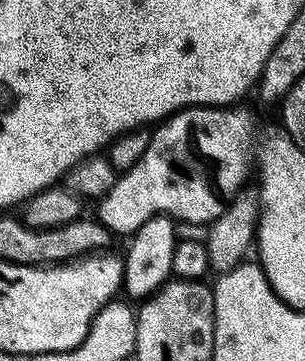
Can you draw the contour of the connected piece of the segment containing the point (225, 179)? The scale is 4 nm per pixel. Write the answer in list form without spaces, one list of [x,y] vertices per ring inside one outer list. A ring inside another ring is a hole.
[[[229,105],[223,107],[186,107],[183,111],[177,111],[175,115],[168,116],[152,131],[152,140],[150,146],[146,148],[146,153],[142,153],[142,161],[138,161],[126,172],[123,172],[117,178],[116,184],[110,188],[105,194],[104,198],[99,200],[98,218],[103,227],[107,227],[109,231],[115,233],[117,236],[123,237],[131,236],[132,232],[145,223],[151,215],[166,215],[173,221],[182,221],[188,223],[198,223],[203,225],[211,224],[213,219],[218,218],[224,211],[226,201],[231,200],[233,196],[241,190],[240,187],[244,183],[244,178],[248,175],[248,162],[252,159],[252,146],[256,143],[256,123],[252,120],[252,115],[248,111],[243,111],[240,105]]]

